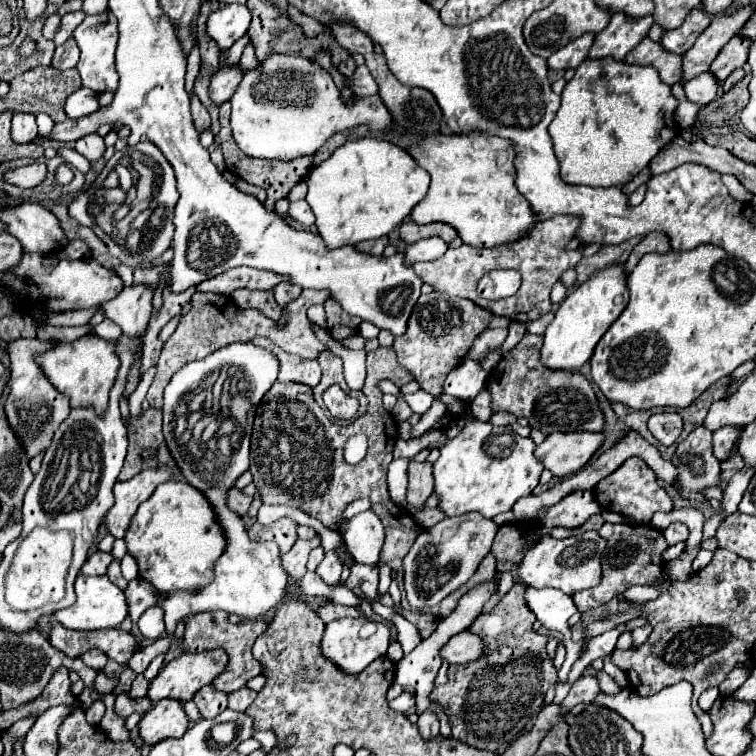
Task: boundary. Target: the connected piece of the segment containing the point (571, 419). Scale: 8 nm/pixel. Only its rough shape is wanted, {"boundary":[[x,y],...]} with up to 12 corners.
{"boundary":[[526,334],[488,378],[494,412],[552,432],[600,432],[580,372],[546,370]]}

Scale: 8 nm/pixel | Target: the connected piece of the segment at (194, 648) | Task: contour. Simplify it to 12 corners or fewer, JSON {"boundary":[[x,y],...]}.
{"boundary":[[222,610],[188,618],[178,644],[190,654],[222,648],[230,660],[212,686],[234,692],[262,674],[252,644],[268,624],[228,622]]}

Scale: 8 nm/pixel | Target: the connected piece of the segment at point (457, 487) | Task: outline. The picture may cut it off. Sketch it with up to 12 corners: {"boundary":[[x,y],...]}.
{"boundary":[[468,418],[440,448],[448,516],[494,518],[544,470],[532,438]]}

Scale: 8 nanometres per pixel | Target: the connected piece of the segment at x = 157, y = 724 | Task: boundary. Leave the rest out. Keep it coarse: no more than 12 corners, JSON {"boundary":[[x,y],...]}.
{"boundary":[[156,702],[138,728],[148,746],[188,730],[182,702]]}

